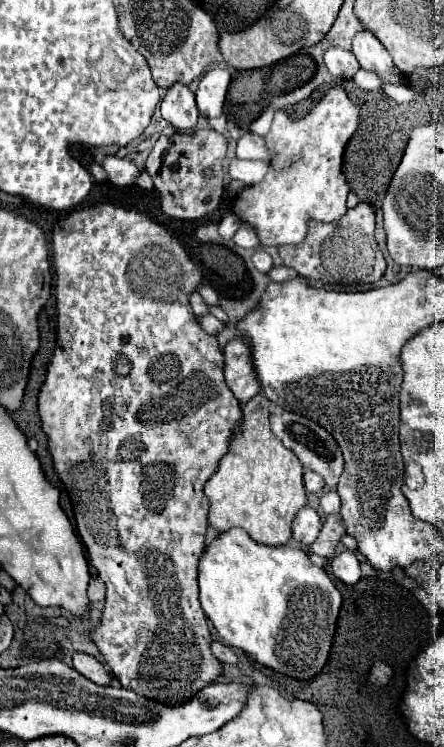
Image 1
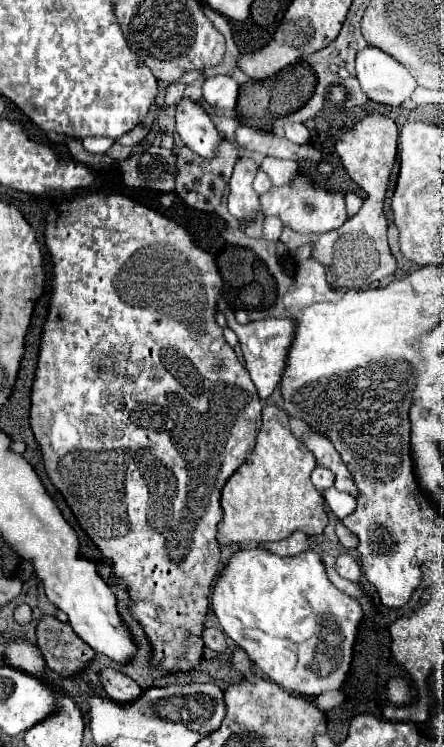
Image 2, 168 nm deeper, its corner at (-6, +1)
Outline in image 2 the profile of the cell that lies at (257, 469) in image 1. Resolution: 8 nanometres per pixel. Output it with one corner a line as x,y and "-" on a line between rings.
264,405
262,409
262,427
256,437
256,447
248,459
234,471
222,489
222,509
224,517
218,523
218,541
222,545
230,543
270,543
290,537
294,531
304,531
306,535
320,535
328,523
324,509
324,497
310,483
310,473
316,467
314,455
296,439
288,425
288,413
276,405

